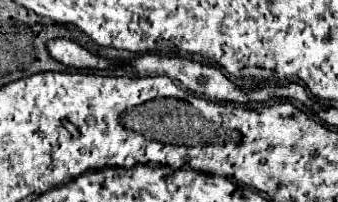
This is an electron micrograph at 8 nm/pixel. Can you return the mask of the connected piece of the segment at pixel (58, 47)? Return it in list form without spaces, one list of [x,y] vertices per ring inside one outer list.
[[[67,38],[49,40],[47,50],[57,62],[71,68],[97,68],[97,62],[99,62],[99,56],[91,54],[89,50],[81,48],[77,42]]]

